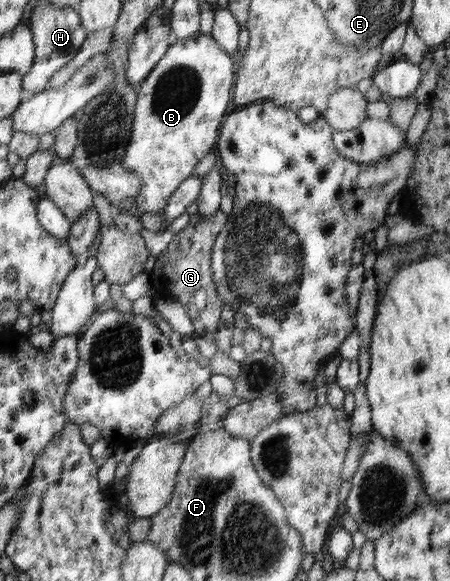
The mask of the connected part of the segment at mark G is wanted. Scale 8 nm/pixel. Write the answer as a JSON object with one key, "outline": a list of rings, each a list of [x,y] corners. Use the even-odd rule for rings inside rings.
{"outline":[[[221,210],[213,213],[212,216],[202,217],[195,225],[188,224],[182,231],[175,233],[168,247],[156,256],[152,276],[156,285],[161,281],[170,289],[170,295],[174,301],[182,304],[186,313],[194,324],[193,338],[211,339],[218,331],[220,325],[220,313],[222,313],[222,301],[218,297],[216,283],[214,283],[211,269],[212,248],[216,236],[221,235],[222,228],[228,223],[228,216]],[[180,239],[190,239],[190,248],[186,254],[181,253],[178,245]]]}

